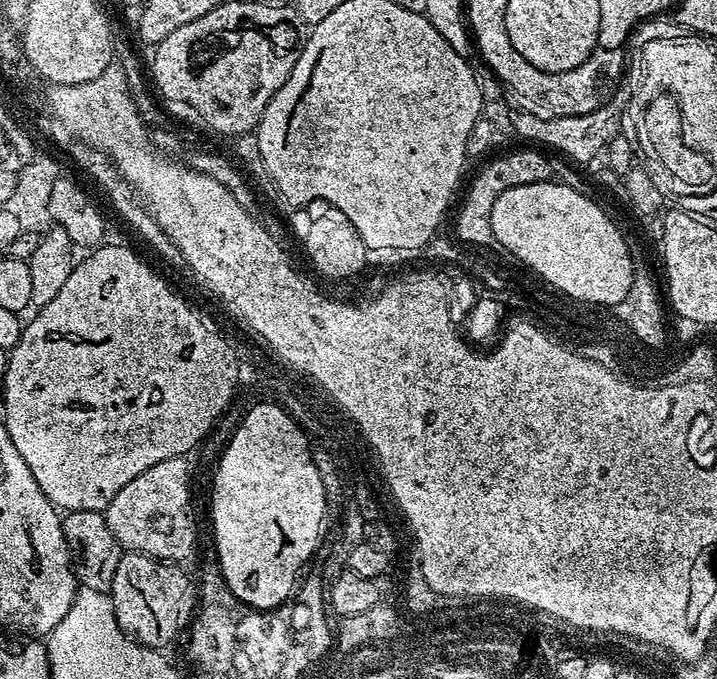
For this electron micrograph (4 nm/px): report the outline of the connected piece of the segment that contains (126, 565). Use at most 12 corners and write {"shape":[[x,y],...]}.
{"shape":[[125,551],[110,591],[126,635],[163,649],[198,588],[181,565]]}

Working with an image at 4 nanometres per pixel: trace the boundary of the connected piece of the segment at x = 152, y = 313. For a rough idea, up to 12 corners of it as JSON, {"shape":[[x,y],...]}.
{"shape":[[105,243],[10,349],[4,416],[103,513],[238,391],[232,348]]}

